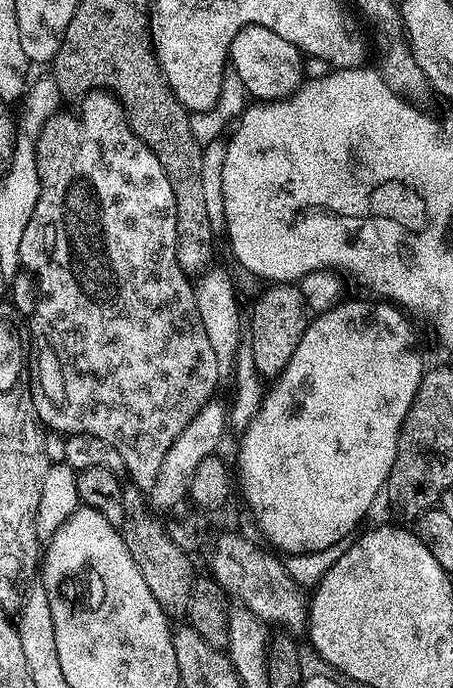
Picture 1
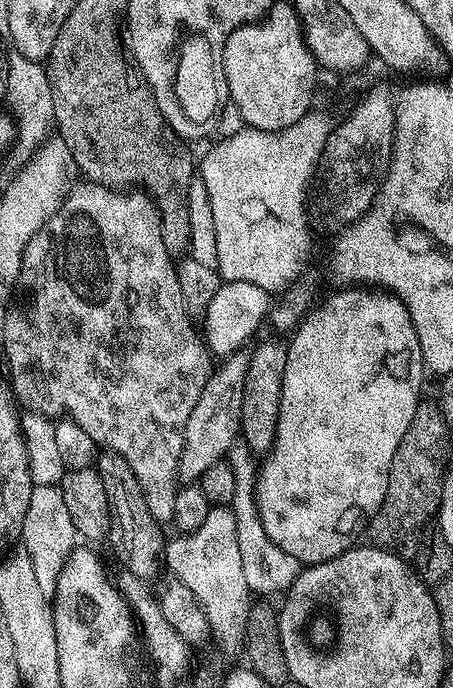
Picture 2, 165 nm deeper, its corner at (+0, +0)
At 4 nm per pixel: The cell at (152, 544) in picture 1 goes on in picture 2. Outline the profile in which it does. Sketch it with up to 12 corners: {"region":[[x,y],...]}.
{"region":[[107,450],[94,467],[119,567],[141,578],[162,568],[166,536],[134,470]]}

